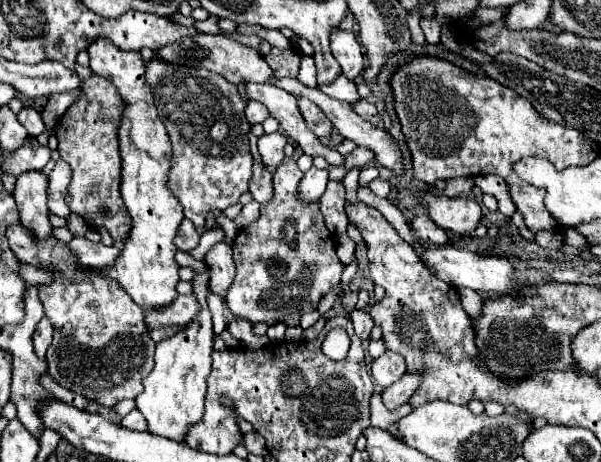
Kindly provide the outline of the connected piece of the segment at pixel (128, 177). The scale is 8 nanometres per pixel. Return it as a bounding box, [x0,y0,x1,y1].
[87,37,183,309]

